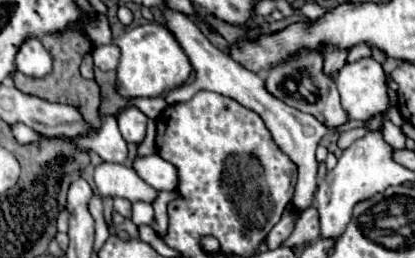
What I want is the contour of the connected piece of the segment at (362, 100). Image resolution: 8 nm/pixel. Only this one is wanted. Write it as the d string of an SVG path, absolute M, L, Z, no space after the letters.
M373 57L347 63L337 73L341 105L351 119L369 119L389 109L385 71Z

